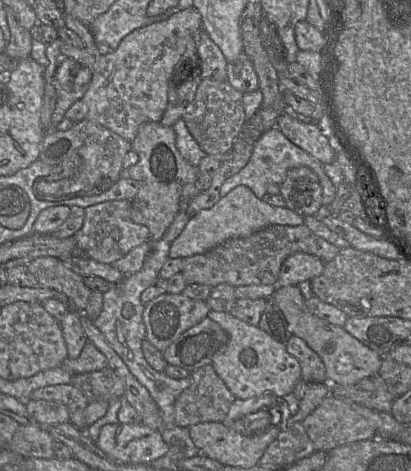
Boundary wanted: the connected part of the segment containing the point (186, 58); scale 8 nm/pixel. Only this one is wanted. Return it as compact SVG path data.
M195 37L188 41L185 52L174 67L169 81L168 104L160 120L162 125L173 127L182 119L202 79Z

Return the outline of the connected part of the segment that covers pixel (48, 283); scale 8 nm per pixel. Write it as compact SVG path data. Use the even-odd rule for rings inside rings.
M42 256L27 265L40 286L52 288L65 294L75 311L84 313L91 290L84 284L83 277L56 257Z

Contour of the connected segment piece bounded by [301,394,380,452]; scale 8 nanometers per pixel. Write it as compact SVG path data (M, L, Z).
M331 394L301 423L315 450L324 452L356 441L380 438L365 418Z

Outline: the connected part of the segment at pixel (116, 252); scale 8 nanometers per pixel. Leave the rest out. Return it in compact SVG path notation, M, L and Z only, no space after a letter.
M112 200L104 201L85 208L85 219L82 227L73 235L79 248L84 250L88 257L105 264L112 264L124 257L130 250L141 245L150 239L148 227L135 223L131 219L131 201L130 200Z

